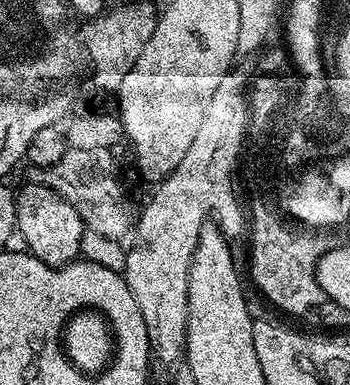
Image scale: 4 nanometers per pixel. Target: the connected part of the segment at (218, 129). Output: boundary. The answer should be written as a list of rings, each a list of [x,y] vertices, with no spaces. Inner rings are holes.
[[[231,70],[219,78],[219,86],[215,86],[215,94],[211,94],[211,102],[207,102],[203,123],[195,133],[183,162],[179,162],[173,173],[154,187],[157,189],[150,194],[141,217],[136,217],[131,232],[133,245],[128,245],[123,275],[135,298],[135,306],[139,306],[139,314],[143,314],[151,356],[156,363],[158,360],[161,364],[176,365],[185,350],[189,309],[187,278],[193,251],[205,222],[201,220],[214,216],[218,220],[214,221],[229,238],[234,238],[241,231],[242,235],[247,228],[246,213],[242,205],[241,208],[237,205],[237,196],[233,193],[235,177],[231,174],[231,170],[239,165],[250,114],[247,77],[237,71]]]

